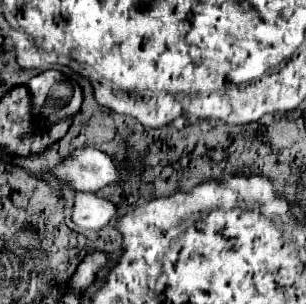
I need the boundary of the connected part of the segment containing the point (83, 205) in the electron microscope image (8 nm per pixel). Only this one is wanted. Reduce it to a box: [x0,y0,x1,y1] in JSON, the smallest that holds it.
[72,192,116,230]

